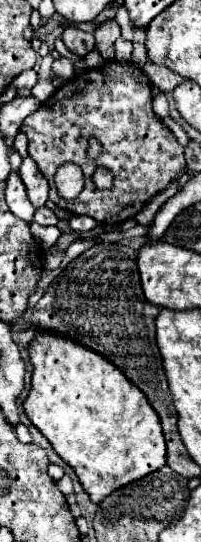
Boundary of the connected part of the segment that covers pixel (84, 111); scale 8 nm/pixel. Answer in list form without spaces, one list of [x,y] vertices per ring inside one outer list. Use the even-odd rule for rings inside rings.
[[[109,60],[61,86],[51,100],[25,118],[19,130],[29,140],[29,156],[49,180],[49,200],[71,214],[85,214],[103,226],[117,226],[133,218],[155,194],[163,192],[183,172],[185,156],[173,132],[153,114],[151,102],[151,84],[139,66]],[[89,138],[101,144],[101,154],[95,160],[87,156]],[[67,162],[77,164],[85,176],[85,188],[75,200],[63,200],[53,182],[57,168]],[[95,168],[111,170],[113,186],[109,190],[95,188]]]

